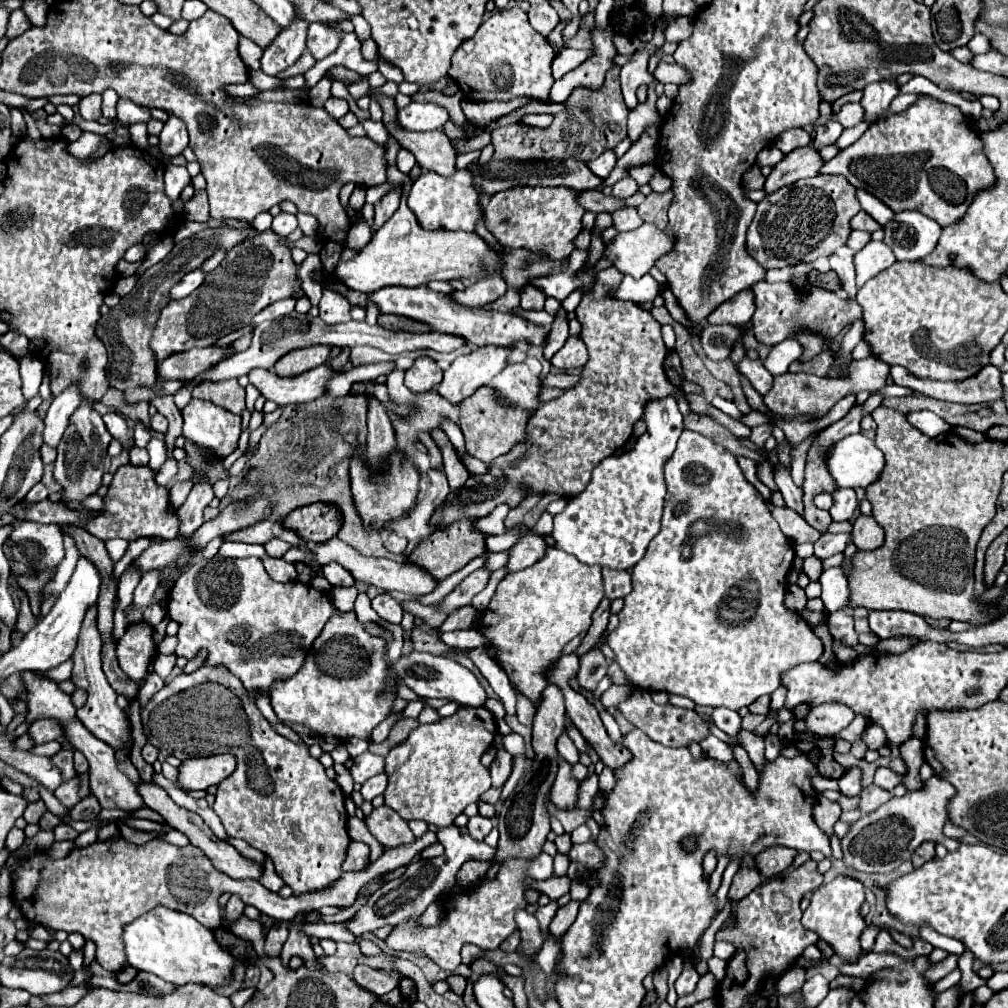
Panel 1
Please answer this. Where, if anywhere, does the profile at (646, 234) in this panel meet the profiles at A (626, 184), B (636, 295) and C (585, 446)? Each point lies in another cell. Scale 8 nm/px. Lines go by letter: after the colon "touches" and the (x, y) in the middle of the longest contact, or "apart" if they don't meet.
A: apart
B: touches (635, 277)
C: touches (618, 269)

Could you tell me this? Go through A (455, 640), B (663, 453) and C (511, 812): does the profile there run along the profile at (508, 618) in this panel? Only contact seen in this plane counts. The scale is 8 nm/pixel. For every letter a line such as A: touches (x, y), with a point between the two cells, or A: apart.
A: touches (482, 635)
B: touches (577, 557)
C: touches (541, 695)

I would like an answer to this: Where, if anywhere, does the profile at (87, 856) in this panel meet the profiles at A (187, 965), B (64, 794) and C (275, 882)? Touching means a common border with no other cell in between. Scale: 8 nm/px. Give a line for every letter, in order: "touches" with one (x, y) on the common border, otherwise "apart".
A: touches (152, 909)
B: apart
C: touches (266, 887)

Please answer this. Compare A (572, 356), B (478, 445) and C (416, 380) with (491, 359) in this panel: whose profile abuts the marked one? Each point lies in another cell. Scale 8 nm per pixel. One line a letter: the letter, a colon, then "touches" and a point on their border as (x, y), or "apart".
A: apart
B: touches (473, 393)
C: touches (441, 379)

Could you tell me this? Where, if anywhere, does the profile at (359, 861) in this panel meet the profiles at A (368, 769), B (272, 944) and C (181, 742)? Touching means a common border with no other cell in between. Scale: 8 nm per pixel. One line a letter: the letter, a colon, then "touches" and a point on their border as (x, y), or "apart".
A: apart
B: apart
C: touches (345, 856)

